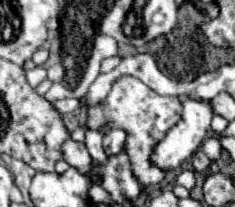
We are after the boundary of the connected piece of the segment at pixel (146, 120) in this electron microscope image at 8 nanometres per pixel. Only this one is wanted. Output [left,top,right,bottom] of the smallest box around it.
[88,77,182,185]

